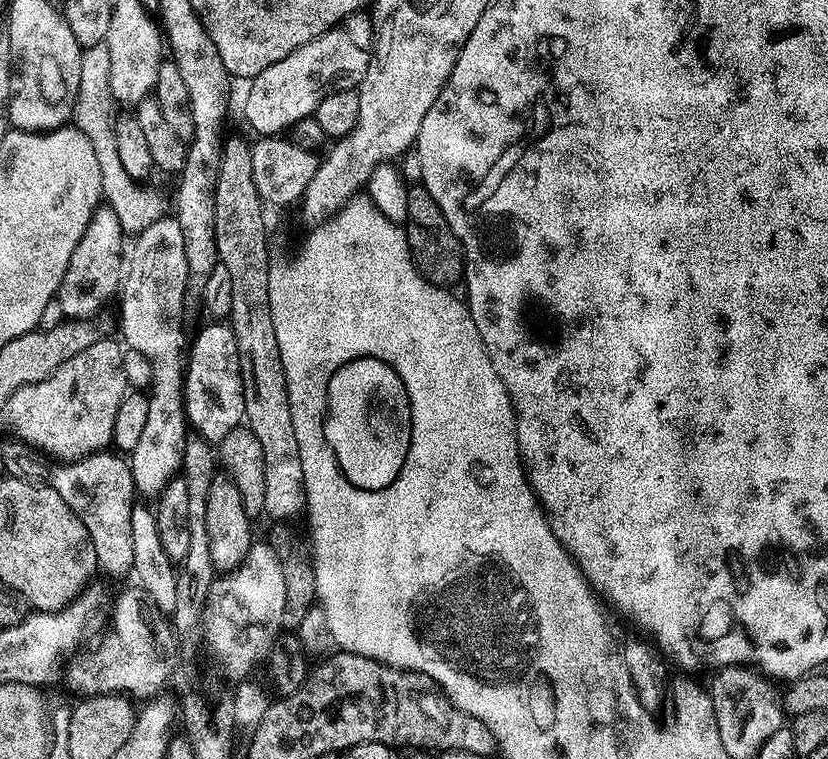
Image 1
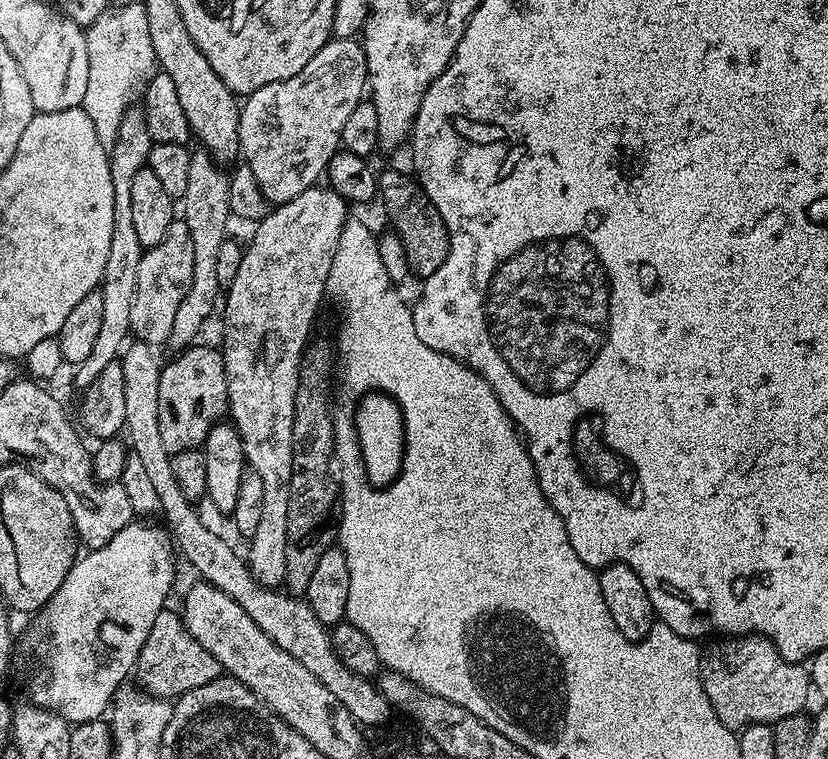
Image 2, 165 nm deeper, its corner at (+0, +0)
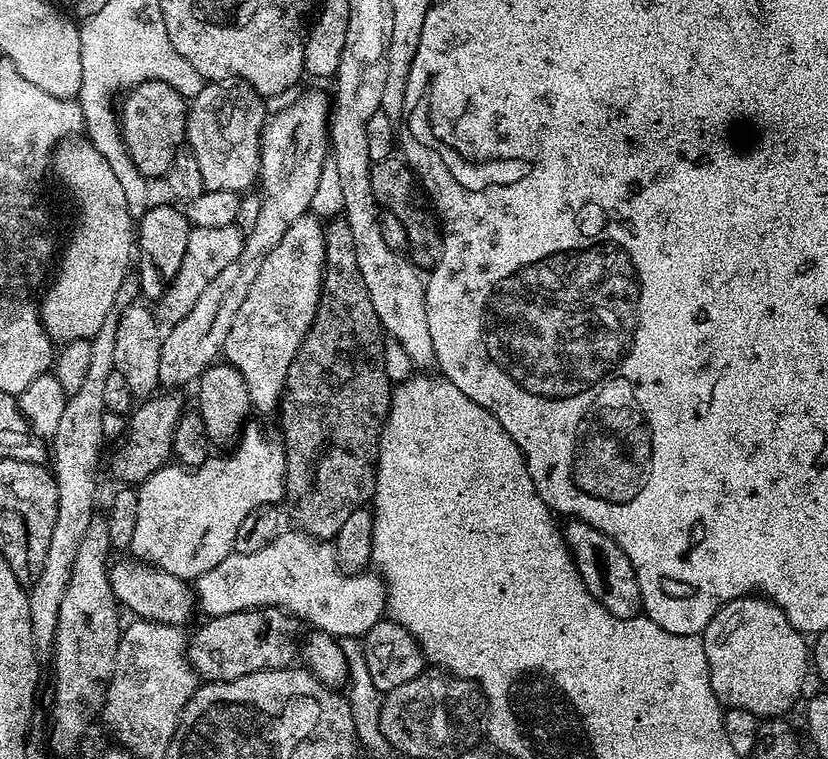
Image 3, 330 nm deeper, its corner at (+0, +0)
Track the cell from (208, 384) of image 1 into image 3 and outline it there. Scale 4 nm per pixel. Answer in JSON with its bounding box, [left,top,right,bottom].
[112,390,186,486]

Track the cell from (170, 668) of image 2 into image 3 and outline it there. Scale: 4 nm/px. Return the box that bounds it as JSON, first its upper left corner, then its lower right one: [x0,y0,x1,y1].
[188,608,302,682]

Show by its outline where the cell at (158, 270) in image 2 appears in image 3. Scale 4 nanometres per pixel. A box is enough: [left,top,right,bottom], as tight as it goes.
[158,224,245,325]

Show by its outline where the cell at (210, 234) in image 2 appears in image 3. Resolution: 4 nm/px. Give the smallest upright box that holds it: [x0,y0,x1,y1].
[186,78,266,194]

